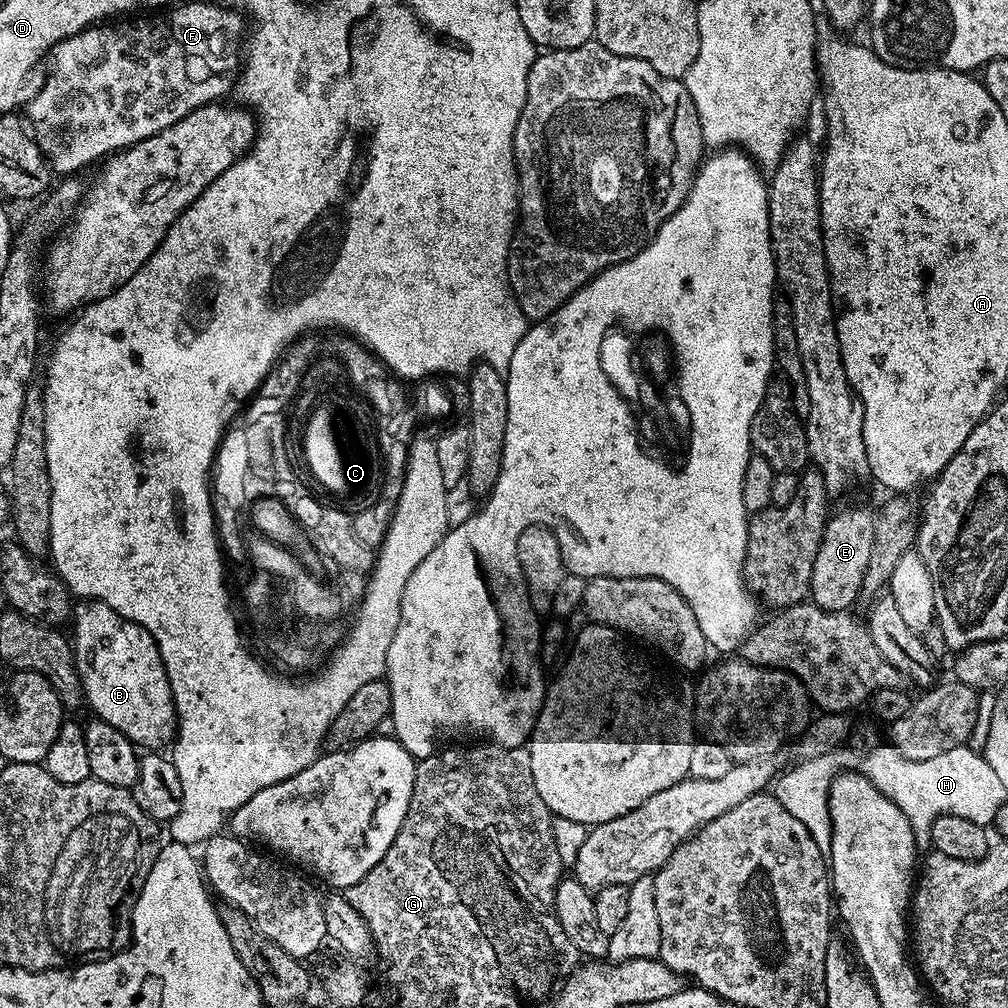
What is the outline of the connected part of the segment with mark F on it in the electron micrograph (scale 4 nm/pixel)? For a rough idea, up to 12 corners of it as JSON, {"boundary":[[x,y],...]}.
{"boundary":[[180,4],[56,45],[28,104],[51,171],[219,101],[236,16]]}

